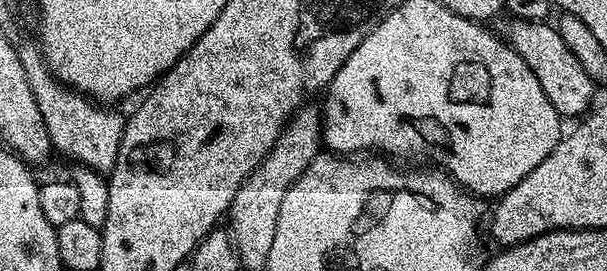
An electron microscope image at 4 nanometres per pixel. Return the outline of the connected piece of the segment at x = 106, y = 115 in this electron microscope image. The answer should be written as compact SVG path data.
M35 44L21 45L18 57L24 67L25 77L36 97L40 114L44 115L44 124L48 129L51 147L72 158L77 165L84 165L101 174L114 168L119 153L120 138L123 136L125 119L87 96L62 84L53 74L42 56L41 49Z

